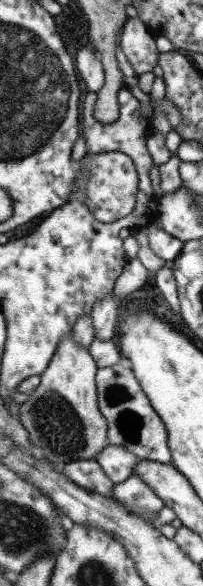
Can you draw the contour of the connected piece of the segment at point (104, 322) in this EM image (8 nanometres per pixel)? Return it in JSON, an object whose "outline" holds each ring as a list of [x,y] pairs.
{"outline":[[[109,293],[101,301],[95,301],[90,311],[91,324],[95,331],[94,337],[97,337],[99,341],[107,341],[116,337],[115,331],[120,311],[113,297],[113,293]]]}

